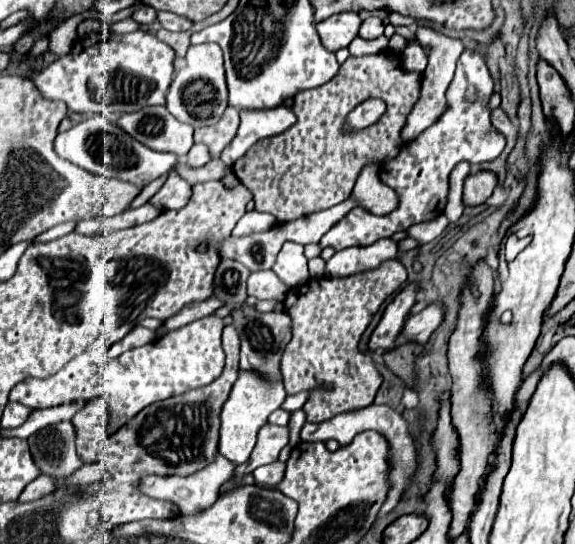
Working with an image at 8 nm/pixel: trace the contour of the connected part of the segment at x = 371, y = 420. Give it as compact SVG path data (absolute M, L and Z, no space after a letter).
M370 404L370 406L364 406L362 410L354 410L350 414L338 414L334 418L330 418L330 422L322 422L322 424L310 424L306 422L304 428L302 428L302 440L304 442L314 442L314 440L328 440L328 438L334 438L338 440L338 444L348 444L358 432L364 432L364 430L376 430L380 432L386 440L388 440L388 480L390 480L390 490L388 490L388 496L386 496L386 502L382 504L382 514L388 514L396 502L400 500L402 492L408 488L408 480L412 476L412 470L416 468L416 454L414 454L414 444L412 444L412 438L408 434L408 426L404 422L404 418L392 410L390 406L378 406L378 404Z

